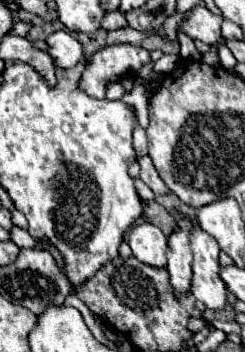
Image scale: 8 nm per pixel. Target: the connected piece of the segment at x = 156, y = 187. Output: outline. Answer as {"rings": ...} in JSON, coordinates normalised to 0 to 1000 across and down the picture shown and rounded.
{"rings":[[[600,438],[559,443],[559,460],[567,460],[567,472],[576,472],[576,511],[584,511],[624,545],[641,545],[641,551],[690,545],[690,534],[682,534],[682,528],[665,523],[665,511],[649,506],[649,494],[641,494],[641,483],[633,483],[633,472],[624,472],[624,460],[616,460],[616,449],[608,449]]]}

